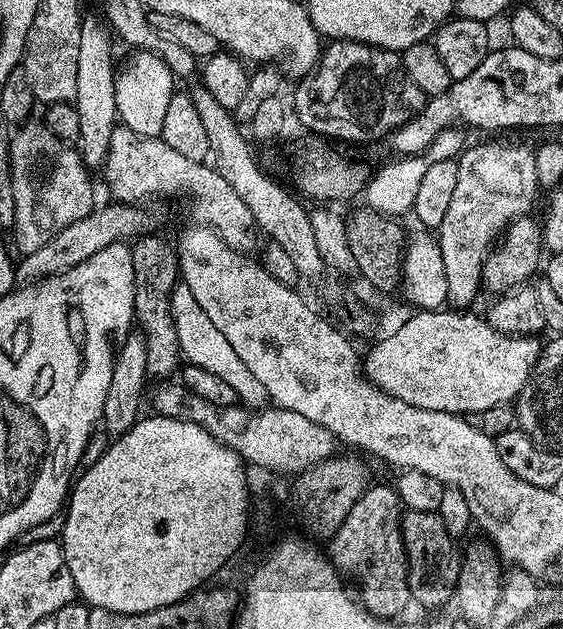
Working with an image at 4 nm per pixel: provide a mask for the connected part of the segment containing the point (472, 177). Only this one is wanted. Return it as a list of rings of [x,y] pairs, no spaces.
[[[479,143],[471,147],[463,156],[458,156],[459,176],[457,189],[449,201],[449,210],[445,212],[445,221],[437,229],[437,246],[441,249],[445,275],[447,277],[447,298],[455,309],[467,309],[479,295],[479,282],[484,282],[484,267],[487,256],[496,246],[497,240],[507,230],[514,219],[521,219],[532,214],[535,198],[541,194],[535,151],[523,143]]]

